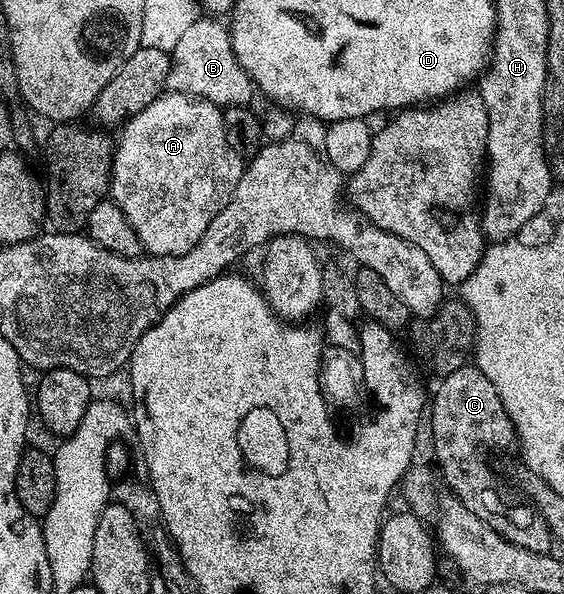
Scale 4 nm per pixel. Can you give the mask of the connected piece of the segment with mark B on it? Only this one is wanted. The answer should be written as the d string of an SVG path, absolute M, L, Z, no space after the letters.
M200 18L185 30L185 35L177 41L177 46L169 54L169 78L167 92L180 92L186 96L196 96L198 100L207 100L210 104L226 106L229 104L250 105L253 85L249 74L237 62L233 54L231 34L226 23L219 18Z

